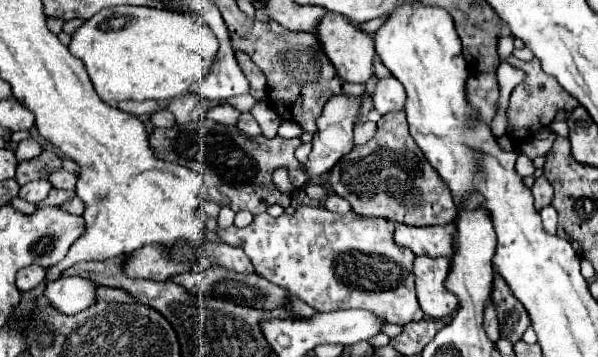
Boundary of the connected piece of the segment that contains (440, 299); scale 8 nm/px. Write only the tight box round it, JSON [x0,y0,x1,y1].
[413,255,457,319]

